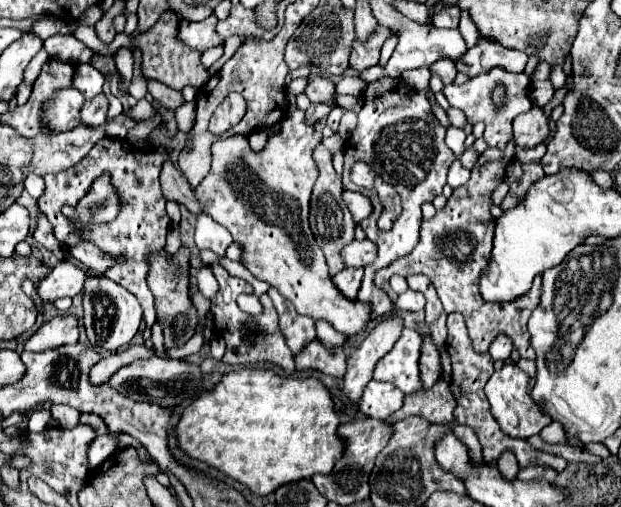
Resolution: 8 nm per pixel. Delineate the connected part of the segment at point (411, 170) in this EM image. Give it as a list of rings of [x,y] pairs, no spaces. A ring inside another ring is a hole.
[[[379,77],[377,81],[369,83],[363,97],[363,107],[359,111],[359,123],[347,141],[345,153],[345,167],[343,167],[343,187],[346,190],[358,191],[372,201],[373,211],[369,219],[361,223],[366,237],[377,243],[377,259],[365,267],[363,283],[359,289],[357,299],[369,301],[373,305],[373,319],[385,317],[393,311],[393,303],[385,291],[381,291],[373,283],[373,275],[379,269],[389,267],[389,263],[409,255],[419,241],[419,225],[421,225],[421,205],[425,201],[433,201],[441,195],[441,189],[447,181],[447,169],[455,161],[453,151],[445,145],[445,129],[433,115],[431,103],[427,99],[427,91],[409,87],[403,79],[393,77]],[[355,161],[367,161],[373,171],[377,171],[387,183],[391,183],[403,201],[403,213],[395,221],[391,231],[381,231],[376,225],[376,194],[374,191],[353,185],[349,181],[349,171]]]

